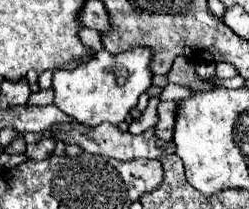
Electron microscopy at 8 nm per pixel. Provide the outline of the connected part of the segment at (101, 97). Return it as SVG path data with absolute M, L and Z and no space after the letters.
M140 47L140 49L130 49L118 55L112 55L104 49L96 53L92 59L78 65L74 71L62 71L62 69L54 71L52 103L84 127L96 127L102 121L118 125L136 107L138 97L146 93L148 87L152 85L148 63L150 63L150 49Z

